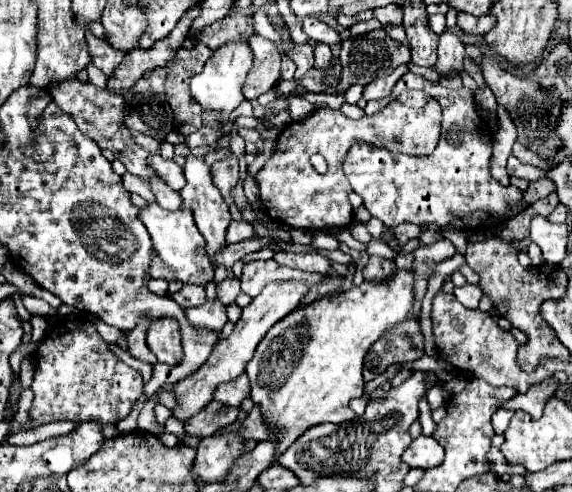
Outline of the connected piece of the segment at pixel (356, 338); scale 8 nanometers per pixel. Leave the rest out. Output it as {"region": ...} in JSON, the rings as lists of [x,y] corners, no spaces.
{"region":[[[398,269],[388,281],[370,283],[364,281],[360,287],[352,287],[352,291],[340,297],[322,297],[304,309],[296,309],[292,315],[280,319],[276,327],[272,327],[264,339],[256,347],[256,355],[248,361],[246,373],[250,377],[250,399],[260,407],[262,417],[268,429],[276,439],[276,459],[310,427],[320,423],[344,423],[352,421],[356,413],[348,407],[348,403],[364,393],[362,379],[362,363],[370,345],[380,339],[386,331],[390,331],[396,323],[408,317],[412,309],[414,293],[414,271]]]}

